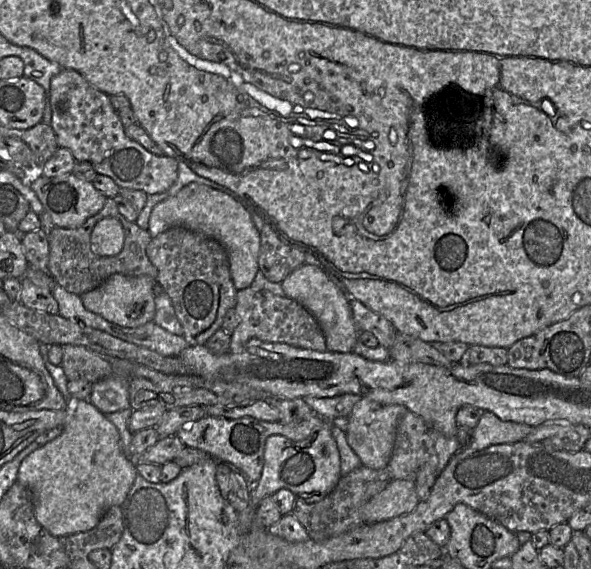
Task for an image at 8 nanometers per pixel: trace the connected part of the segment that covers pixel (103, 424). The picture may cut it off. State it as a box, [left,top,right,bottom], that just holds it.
[17,398,137,536]

